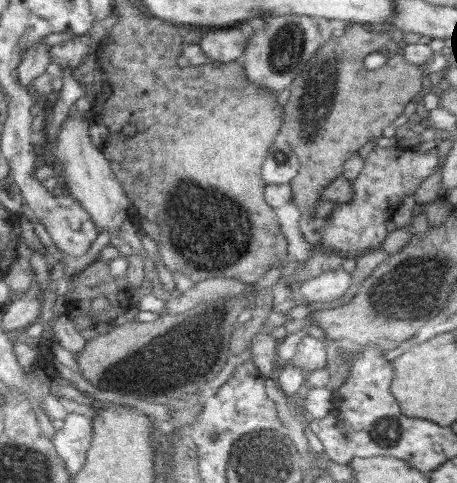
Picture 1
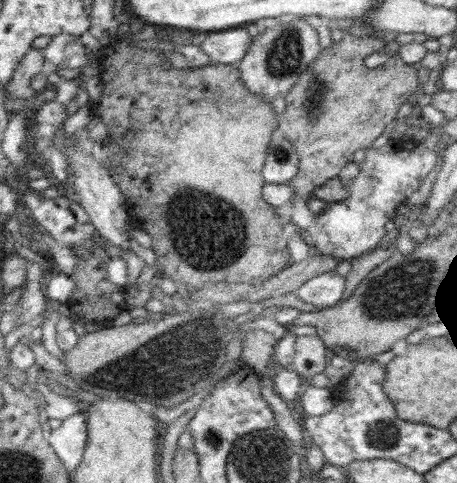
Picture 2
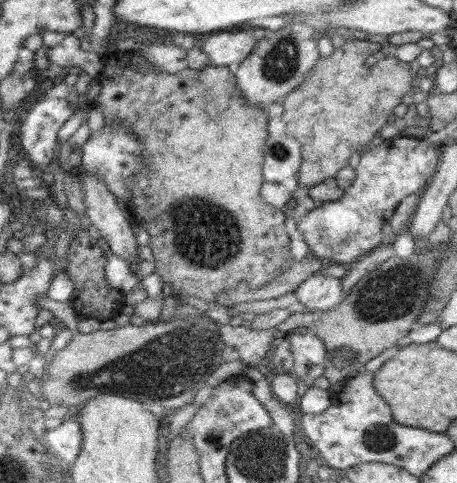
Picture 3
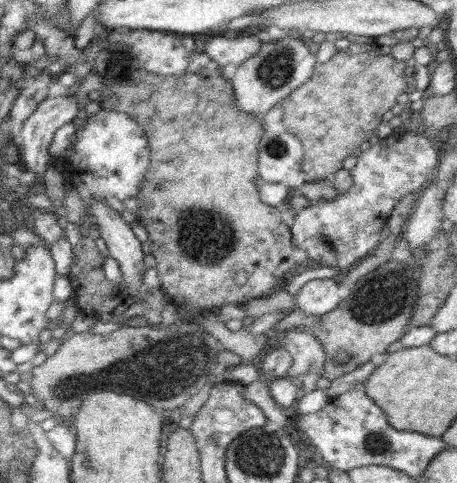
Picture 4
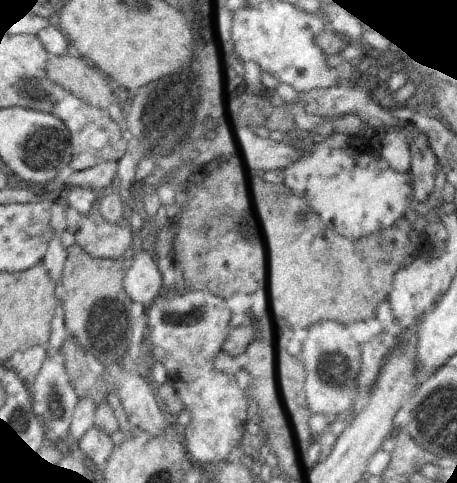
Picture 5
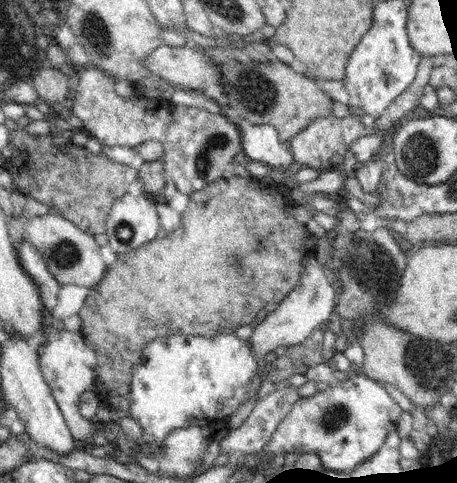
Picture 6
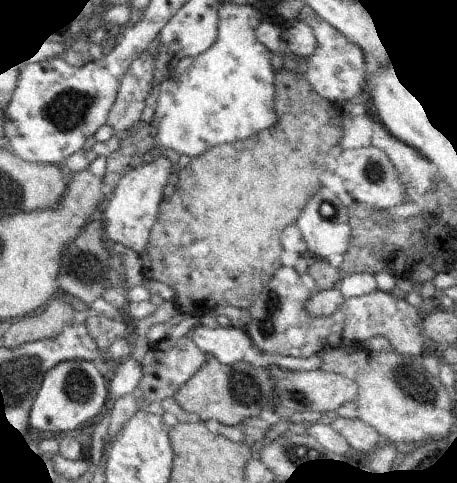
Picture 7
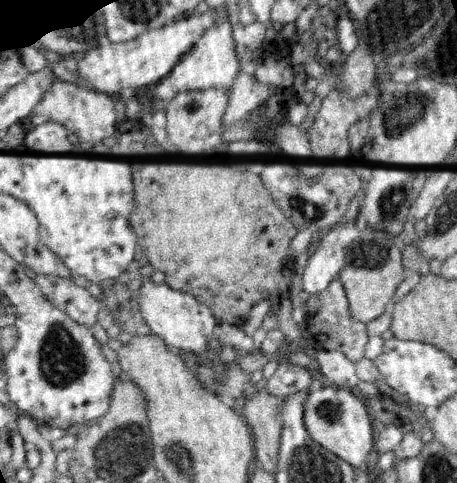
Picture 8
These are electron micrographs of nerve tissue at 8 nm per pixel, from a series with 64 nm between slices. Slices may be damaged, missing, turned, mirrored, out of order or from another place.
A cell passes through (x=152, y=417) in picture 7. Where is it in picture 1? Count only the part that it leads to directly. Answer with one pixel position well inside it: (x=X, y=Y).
(x=366, y=420)

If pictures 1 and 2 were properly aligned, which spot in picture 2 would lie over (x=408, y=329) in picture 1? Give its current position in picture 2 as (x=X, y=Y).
(x=408, y=329)

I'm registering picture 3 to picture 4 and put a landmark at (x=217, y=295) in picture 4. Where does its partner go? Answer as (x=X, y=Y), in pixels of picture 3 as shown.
(x=217, y=295)

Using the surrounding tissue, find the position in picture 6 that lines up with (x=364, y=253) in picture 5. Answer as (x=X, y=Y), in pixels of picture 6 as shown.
(x=128, y=346)

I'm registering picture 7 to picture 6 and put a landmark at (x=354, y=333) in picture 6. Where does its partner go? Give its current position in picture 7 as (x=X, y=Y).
(x=79, y=198)

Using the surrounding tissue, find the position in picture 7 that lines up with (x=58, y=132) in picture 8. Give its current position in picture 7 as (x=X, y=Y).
(x=308, y=48)

